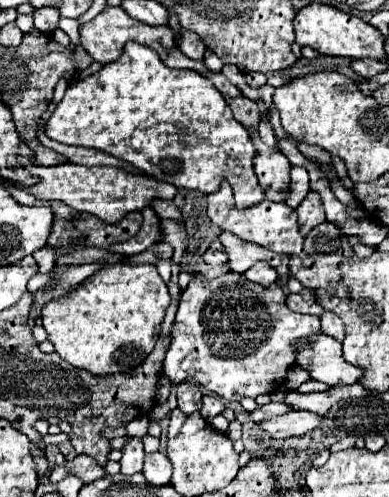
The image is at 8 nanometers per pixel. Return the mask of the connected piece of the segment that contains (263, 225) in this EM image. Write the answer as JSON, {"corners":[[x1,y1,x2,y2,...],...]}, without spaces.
{"corners":[[223,182,219,192,209,194,207,196,209,208,207,214,211,218,213,224,217,224,221,230,231,232,235,236,239,236,245,242,253,242,259,246,265,246,273,252,281,252,281,254,301,254,303,252,303,236,299,232,299,224,297,224,297,212,293,208,289,208,283,202,271,202,271,200,263,200,251,208,245,210,237,210,233,206,233,192,229,182]]}

